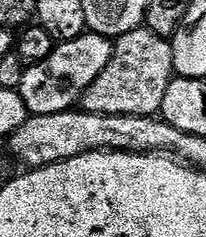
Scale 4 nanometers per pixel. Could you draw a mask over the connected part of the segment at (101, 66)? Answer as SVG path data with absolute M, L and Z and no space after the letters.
M86 31L78 39L70 39L57 44L50 59L34 63L25 68L18 92L26 103L29 114L58 115L67 109L76 109L83 102L84 93L106 71L106 63L112 58L113 42L107 37Z

